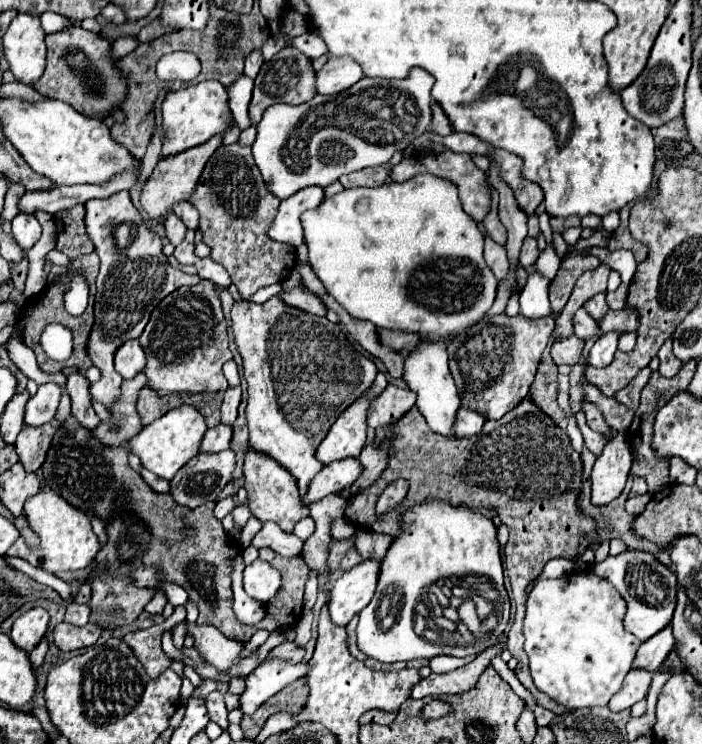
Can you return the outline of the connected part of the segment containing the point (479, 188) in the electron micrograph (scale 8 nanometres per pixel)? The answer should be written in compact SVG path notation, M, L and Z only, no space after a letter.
M448 149L444 153L438 153L438 155L412 155L412 157L402 157L402 161L392 169L390 173L390 179L396 181L396 183L402 183L414 175L420 175L420 173L430 173L430 175L436 175L436 177L442 177L442 179L448 179L450 183L454 183L458 187L458 197L460 197L460 203L464 207L464 211L476 221L476 223L482 223L482 219L486 217L486 213L490 211L490 187L486 183L486 175L474 165L472 157L470 155L464 155L464 153L450 153Z

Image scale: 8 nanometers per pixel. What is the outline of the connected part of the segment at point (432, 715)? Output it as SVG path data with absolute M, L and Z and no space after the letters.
M446 703L426 705L424 711L422 711L422 715L424 715L426 719L438 719L438 717L444 717L446 713L450 713L450 705L446 705Z

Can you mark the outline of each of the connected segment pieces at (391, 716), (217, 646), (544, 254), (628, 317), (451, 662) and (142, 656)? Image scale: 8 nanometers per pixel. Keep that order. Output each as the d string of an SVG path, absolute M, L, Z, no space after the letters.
M368 711L359 718L359 724L365 725L369 723L377 723L381 725L389 725L396 718L395 713L389 713L385 711Z
M188 623L188 633L194 635L194 639L196 639L194 647L198 649L198 653L202 653L206 663L214 665L216 669L224 671L230 665L240 661L240 651L242 651L244 643L230 641L228 637L218 633L218 629L214 629L212 625Z
M548 245L543 251L541 251L537 261L525 268L528 274L538 272L544 277L552 280L560 267L560 265L555 265L555 249L552 245Z
M622 309L622 311L608 311L600 321L598 321L598 335L594 335L592 339L586 341L586 347L584 347L584 353L588 353L592 349L592 345L606 333L610 331L616 331L616 333L630 333L630 331L636 331L638 327L638 317L632 309Z
M474 654L464 658L458 657L434 657L434 659L430 659L430 669L432 669L432 673L446 673L446 671L452 671L454 667L462 667L462 665L466 665L473 661L478 654Z
M183 605L177 606L173 614L161 624L154 625L150 629L142 629L142 631L134 631L134 633L124 635L126 645L130 645L130 649L134 651L136 659L144 665L144 669L146 669L150 679L156 681L158 675L164 673L170 667L170 663L174 661L162 651L160 635L164 631L172 629L177 623L184 621L185 618L185 607Z

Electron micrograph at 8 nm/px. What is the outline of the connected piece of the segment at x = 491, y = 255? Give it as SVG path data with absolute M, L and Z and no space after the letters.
M486 237L484 259L486 259L486 265L492 269L492 273L498 281L502 281L502 277L508 275L510 263L508 263L508 257L506 257L506 249L502 245L494 243L490 237Z

